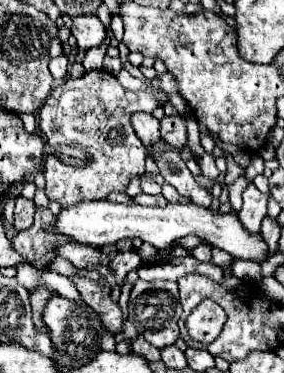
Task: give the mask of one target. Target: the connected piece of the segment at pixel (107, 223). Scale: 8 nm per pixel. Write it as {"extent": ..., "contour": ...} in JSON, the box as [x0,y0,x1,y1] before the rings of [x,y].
{"extent":[47,200,267,262],"contour":[[[107,200],[101,202],[85,202],[75,204],[69,210],[63,210],[57,218],[57,224],[53,228],[47,228],[51,232],[61,232],[71,238],[75,238],[79,244],[89,246],[107,246],[117,244],[123,238],[141,238],[143,242],[153,244],[157,250],[171,248],[175,238],[195,234],[203,240],[209,240],[213,246],[229,252],[233,258],[241,260],[253,260],[263,262],[267,258],[267,244],[261,236],[253,236],[241,228],[241,222],[235,214],[219,214],[209,212],[209,208],[197,206],[197,204],[167,204],[165,208],[157,206],[139,206],[139,204],[113,204]]]}

